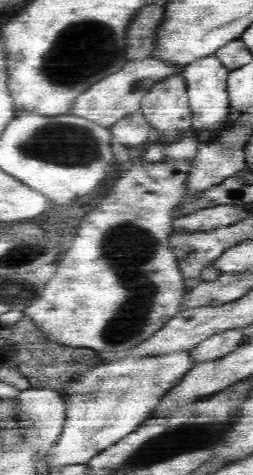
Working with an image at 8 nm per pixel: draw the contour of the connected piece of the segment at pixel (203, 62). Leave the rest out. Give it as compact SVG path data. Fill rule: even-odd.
M209 54L209 56L197 58L191 64L187 64L183 68L183 76L189 86L187 94L189 94L189 102L191 102L191 110L193 110L191 128L197 136L209 138L227 124L227 116L231 112L231 100L229 100L229 92L227 92L229 70L225 68L225 64L221 64L221 58L217 58L217 54Z

